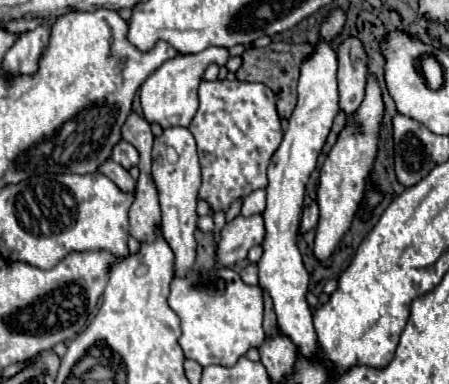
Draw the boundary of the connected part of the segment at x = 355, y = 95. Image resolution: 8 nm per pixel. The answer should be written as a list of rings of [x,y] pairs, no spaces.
[[[348,38],[338,50],[340,108],[346,116],[356,114],[366,88],[366,52],[358,38]]]

